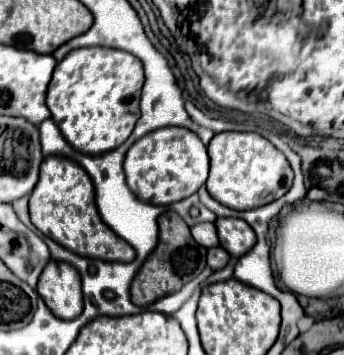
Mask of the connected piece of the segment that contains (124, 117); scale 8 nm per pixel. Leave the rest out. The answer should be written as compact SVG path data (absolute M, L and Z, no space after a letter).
M79 48L57 64L47 108L63 138L83 154L103 154L121 146L139 118L139 96L143 86L143 64L139 58L113 48Z

